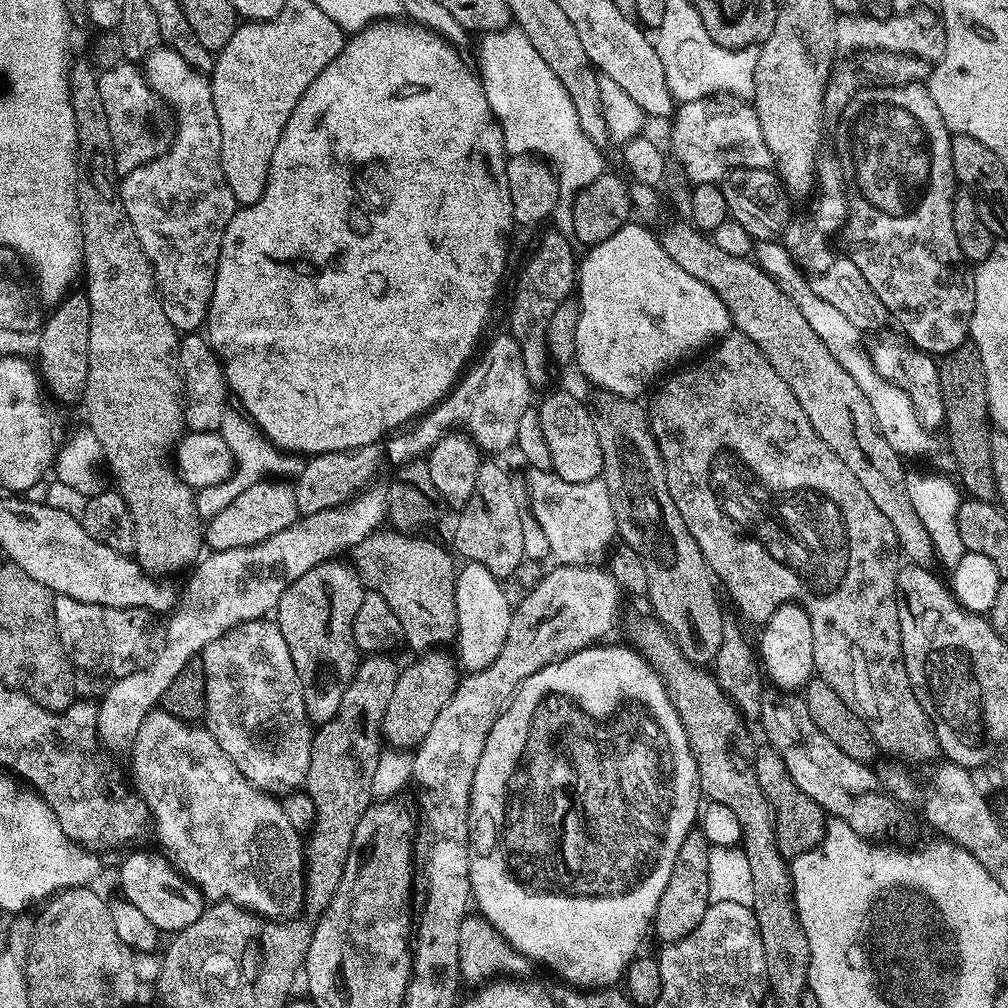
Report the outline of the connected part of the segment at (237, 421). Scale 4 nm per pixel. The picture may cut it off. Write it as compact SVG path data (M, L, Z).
M229 412L224 416L219 433L226 442L231 459L235 462L229 477L214 486L206 486L195 491L195 506L201 521L207 522L226 509L240 493L251 488L258 482L263 482L273 476L280 476L282 472L292 466L289 455L282 453L275 445L271 445L256 428L254 423L241 413Z

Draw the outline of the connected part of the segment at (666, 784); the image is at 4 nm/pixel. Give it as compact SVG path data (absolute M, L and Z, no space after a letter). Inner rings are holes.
M601 643L599 646L584 648L581 652L575 652L572 656L566 656L563 660L555 660L542 670L535 672L530 678L521 682L516 689L515 696L504 709L504 713L494 722L490 734L486 738L486 746L482 750L482 758L478 762L478 770L474 774L474 786L472 787L472 829L470 830L470 870L468 877L472 883L472 900L478 907L479 915L489 920L501 934L510 941L522 955L528 957L533 962L545 964L548 968L553 968L557 972L561 981L573 986L591 986L593 989L615 985L616 979L623 977L628 970L628 963L636 959L641 951L640 943L644 940L644 935L649 935L656 918L656 907L658 898L662 898L662 890L666 890L666 881L670 878L670 869L674 866L674 858L678 854L678 846L682 846L682 838L694 827L698 820L698 813L702 808L702 793L700 790L700 775L696 769L696 763L692 757L692 751L688 745L688 735L674 710L674 706L668 697L668 690L664 687L663 680L651 667L648 660L635 647L623 648L620 644Z

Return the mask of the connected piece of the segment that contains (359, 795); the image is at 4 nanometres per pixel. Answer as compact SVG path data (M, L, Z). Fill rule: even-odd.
M368 654L356 665L356 673L342 694L338 714L330 722L319 725L312 737L310 770L306 781L306 792L314 792L314 798L324 796L330 788L330 804L342 806L346 800L346 822L362 822L362 814L374 803L372 787L374 770L382 755L382 725L384 711L390 706L390 697L398 682L401 669L388 654ZM326 780L330 782L326 786Z

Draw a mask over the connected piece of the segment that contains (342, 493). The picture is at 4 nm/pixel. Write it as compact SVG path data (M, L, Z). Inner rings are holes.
M367 444L351 452L333 452L315 455L294 481L297 496L297 510L301 517L317 514L322 510L339 508L351 498L359 496L376 476L384 456L376 444ZM368 484L368 485L367 485Z

